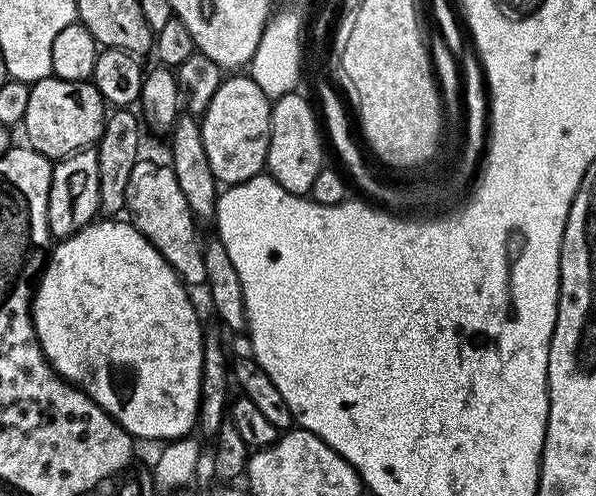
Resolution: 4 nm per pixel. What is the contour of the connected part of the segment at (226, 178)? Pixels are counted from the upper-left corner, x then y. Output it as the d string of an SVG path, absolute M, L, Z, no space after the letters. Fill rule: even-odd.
M242 73L223 78L208 109L200 117L204 153L212 165L214 178L222 185L243 183L263 174L270 144L271 96L265 95L256 81Z

